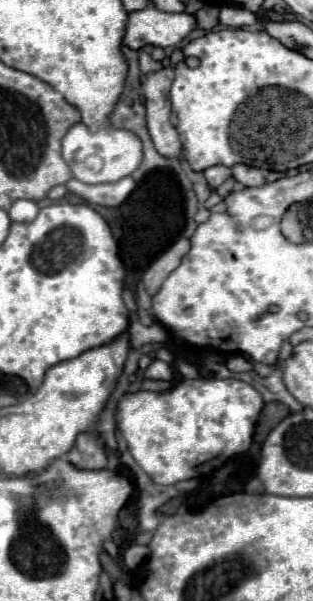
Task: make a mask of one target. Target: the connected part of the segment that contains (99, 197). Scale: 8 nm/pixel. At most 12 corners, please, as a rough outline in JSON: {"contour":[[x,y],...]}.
{"contour":[[131,176],[91,186],[73,178],[69,192],[93,206],[119,206],[133,192]]}

